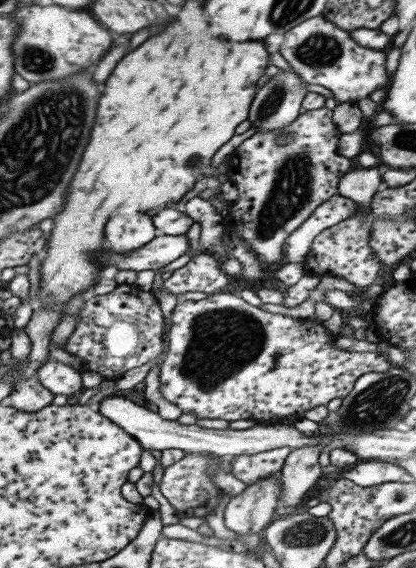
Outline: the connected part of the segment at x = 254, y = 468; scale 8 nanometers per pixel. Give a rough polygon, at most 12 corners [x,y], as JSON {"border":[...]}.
{"border":[[290,448],[233,456],[229,473],[250,486],[278,474]]}

